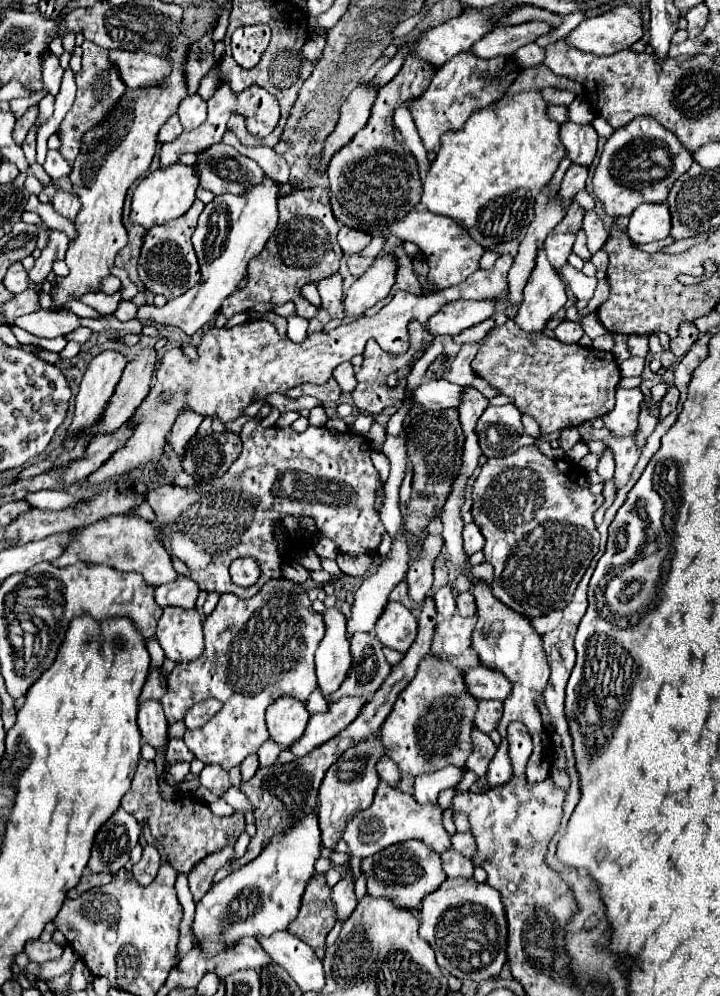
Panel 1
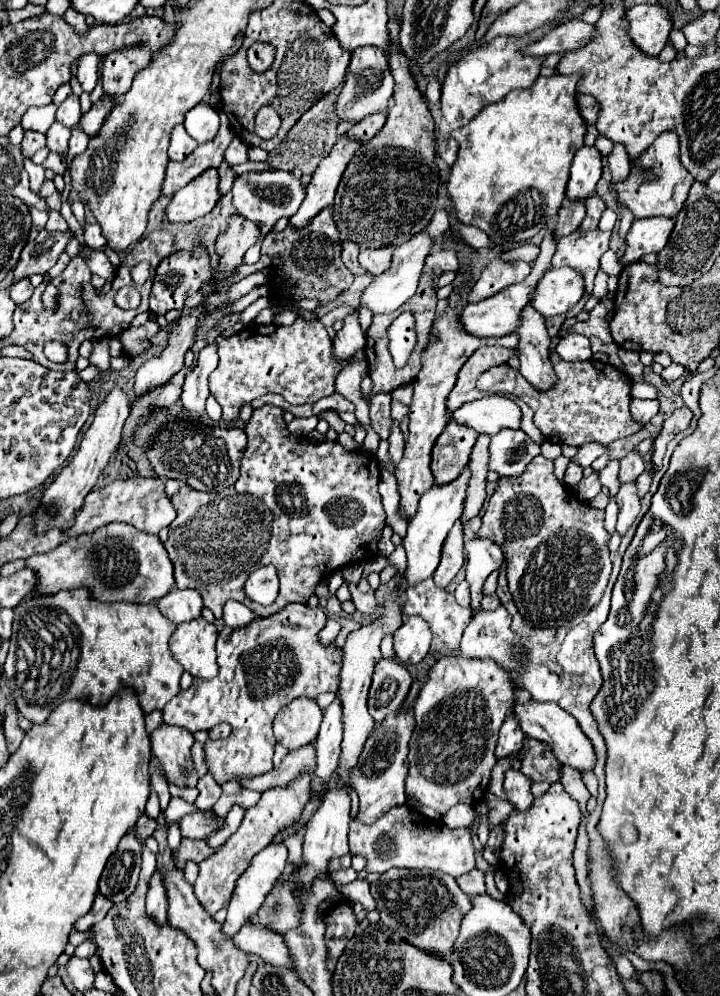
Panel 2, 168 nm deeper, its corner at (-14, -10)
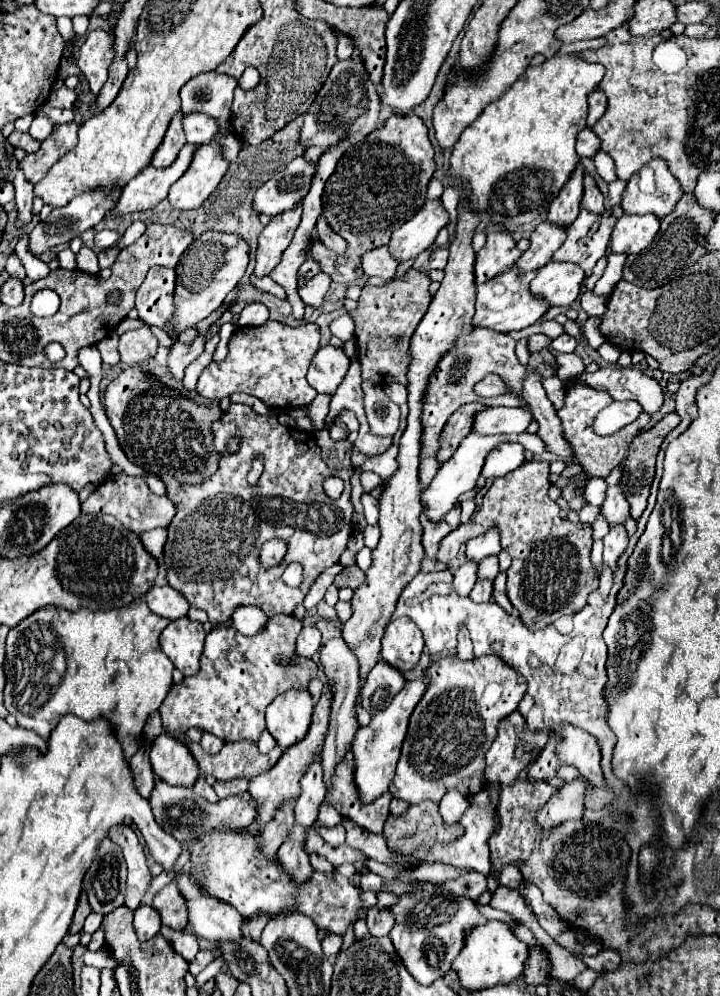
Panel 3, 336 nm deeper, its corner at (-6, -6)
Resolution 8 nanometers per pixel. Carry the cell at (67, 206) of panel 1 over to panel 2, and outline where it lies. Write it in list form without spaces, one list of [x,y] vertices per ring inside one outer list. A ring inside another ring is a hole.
[[[85,223],[83,225],[83,237],[85,237],[85,243],[89,247],[95,247],[95,249],[101,249],[105,245],[105,239],[101,235],[101,227],[97,223]]]

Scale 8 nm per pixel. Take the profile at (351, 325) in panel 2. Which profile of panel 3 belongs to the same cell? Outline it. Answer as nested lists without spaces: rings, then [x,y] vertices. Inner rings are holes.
[[[327,345],[321,347],[313,357],[307,381],[317,393],[333,395],[335,389],[341,385],[347,369],[349,369],[349,357],[345,355],[345,351]]]

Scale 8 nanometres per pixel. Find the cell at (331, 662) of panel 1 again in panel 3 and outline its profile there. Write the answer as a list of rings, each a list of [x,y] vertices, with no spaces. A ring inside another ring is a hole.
[[[317,759],[301,779],[301,795],[295,805],[295,821],[303,827],[311,827],[317,819],[323,797],[325,797],[323,771],[321,771],[321,761]]]

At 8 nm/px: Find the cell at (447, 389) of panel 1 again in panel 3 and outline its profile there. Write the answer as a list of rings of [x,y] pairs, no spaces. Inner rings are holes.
[[[487,407],[479,415],[475,415],[475,427],[473,427],[473,431],[479,431],[483,435],[523,433],[529,427],[531,421],[533,421],[533,415],[527,409]]]

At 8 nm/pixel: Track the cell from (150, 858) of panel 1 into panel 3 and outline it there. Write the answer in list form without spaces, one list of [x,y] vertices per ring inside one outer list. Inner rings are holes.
[[[149,905],[135,909],[135,919],[133,919],[133,929],[137,933],[137,939],[141,943],[149,941],[151,937],[155,937],[161,929],[161,919],[159,915],[155,915],[155,911],[151,911]]]

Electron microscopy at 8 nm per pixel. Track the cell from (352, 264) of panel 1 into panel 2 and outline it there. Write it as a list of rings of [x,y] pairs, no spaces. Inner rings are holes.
[[[343,241],[343,263],[345,263],[345,267],[353,275],[365,275],[367,271],[363,271],[363,267],[359,267],[357,255],[359,255],[359,245],[351,243],[351,241]]]

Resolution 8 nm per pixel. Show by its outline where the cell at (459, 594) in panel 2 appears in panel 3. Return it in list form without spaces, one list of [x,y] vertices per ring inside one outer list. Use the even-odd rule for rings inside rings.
[[[467,561],[465,565],[461,565],[457,571],[455,571],[455,581],[453,581],[453,587],[459,595],[467,597],[477,581],[477,563],[475,561]]]

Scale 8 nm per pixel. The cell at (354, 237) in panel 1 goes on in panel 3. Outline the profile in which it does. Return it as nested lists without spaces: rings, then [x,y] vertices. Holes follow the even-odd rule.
[[[379,247],[375,251],[369,251],[365,257],[363,257],[363,271],[365,275],[379,275],[383,279],[393,279],[395,273],[397,273],[397,267],[399,267],[399,261],[391,257],[391,253],[387,251],[387,247]]]

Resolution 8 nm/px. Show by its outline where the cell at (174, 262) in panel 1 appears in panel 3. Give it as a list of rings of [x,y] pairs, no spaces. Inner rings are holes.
[[[165,267],[149,269],[145,281],[137,289],[139,319],[147,325],[167,331],[169,335],[171,331],[175,331],[175,327],[171,325],[171,319],[175,315],[173,289],[175,289],[175,271]]]

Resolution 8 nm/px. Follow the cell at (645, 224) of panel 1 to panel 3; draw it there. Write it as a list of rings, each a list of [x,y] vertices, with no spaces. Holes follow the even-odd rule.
[[[623,213],[611,233],[611,251],[613,253],[639,253],[643,251],[655,233],[659,231],[659,219],[651,213],[647,215],[627,215]]]

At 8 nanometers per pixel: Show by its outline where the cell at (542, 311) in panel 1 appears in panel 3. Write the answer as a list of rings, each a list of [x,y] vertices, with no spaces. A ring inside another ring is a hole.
[[[551,261],[537,271],[537,277],[531,281],[531,291],[551,305],[571,305],[581,291],[583,279],[585,273],[579,265]]]

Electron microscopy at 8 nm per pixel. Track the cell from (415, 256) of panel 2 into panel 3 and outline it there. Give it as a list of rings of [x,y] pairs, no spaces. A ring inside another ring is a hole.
[[[427,199],[413,219],[403,227],[393,231],[389,241],[389,251],[395,259],[407,261],[417,257],[421,251],[435,243],[437,233],[449,223],[449,213],[445,211],[441,199]]]

